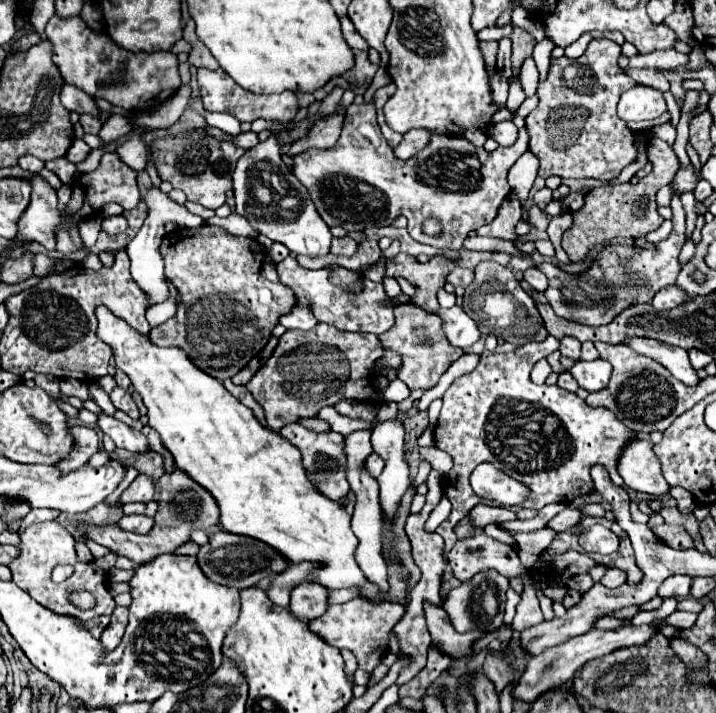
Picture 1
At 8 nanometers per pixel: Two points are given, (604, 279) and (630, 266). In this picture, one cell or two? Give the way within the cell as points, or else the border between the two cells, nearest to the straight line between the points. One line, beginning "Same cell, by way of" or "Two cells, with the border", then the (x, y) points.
Same cell, by way of (620, 278)

